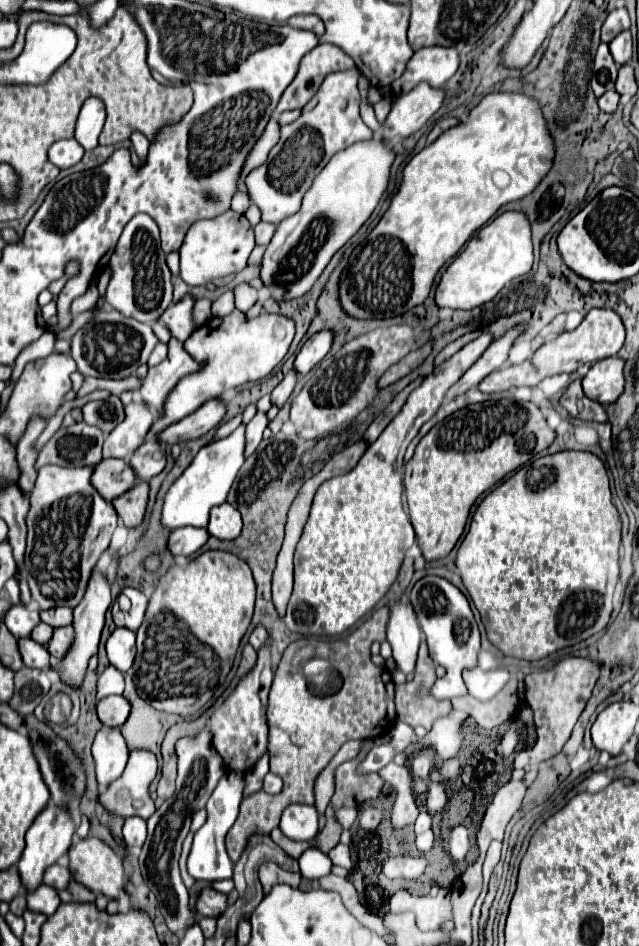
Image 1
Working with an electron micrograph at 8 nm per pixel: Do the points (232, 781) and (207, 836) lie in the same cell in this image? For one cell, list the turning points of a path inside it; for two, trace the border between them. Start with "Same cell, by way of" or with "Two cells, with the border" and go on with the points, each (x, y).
Same cell, by way of (224, 818), (211, 825)

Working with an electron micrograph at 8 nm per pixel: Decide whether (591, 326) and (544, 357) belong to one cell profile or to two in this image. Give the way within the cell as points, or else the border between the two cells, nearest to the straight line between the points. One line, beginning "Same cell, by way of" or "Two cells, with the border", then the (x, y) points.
Same cell, by way of (571, 351)

